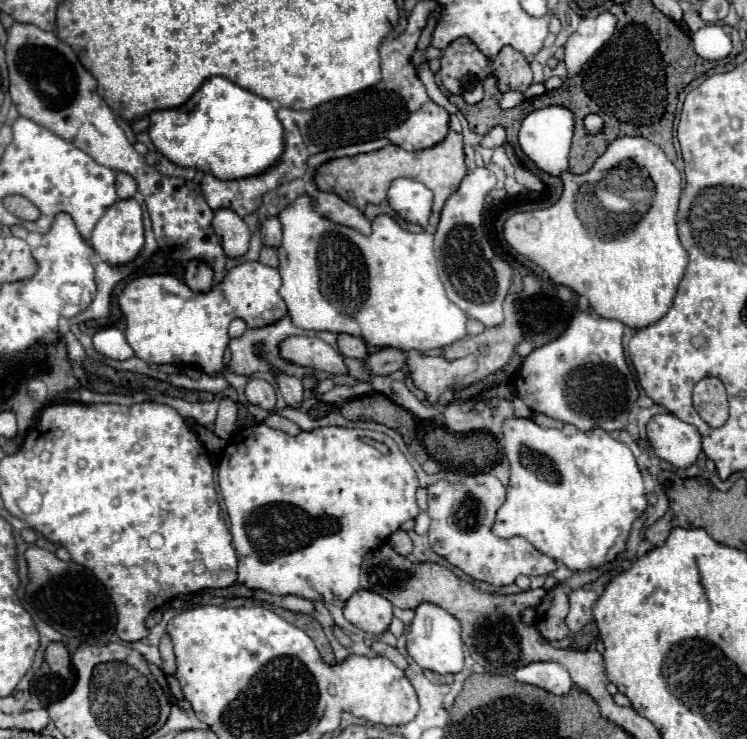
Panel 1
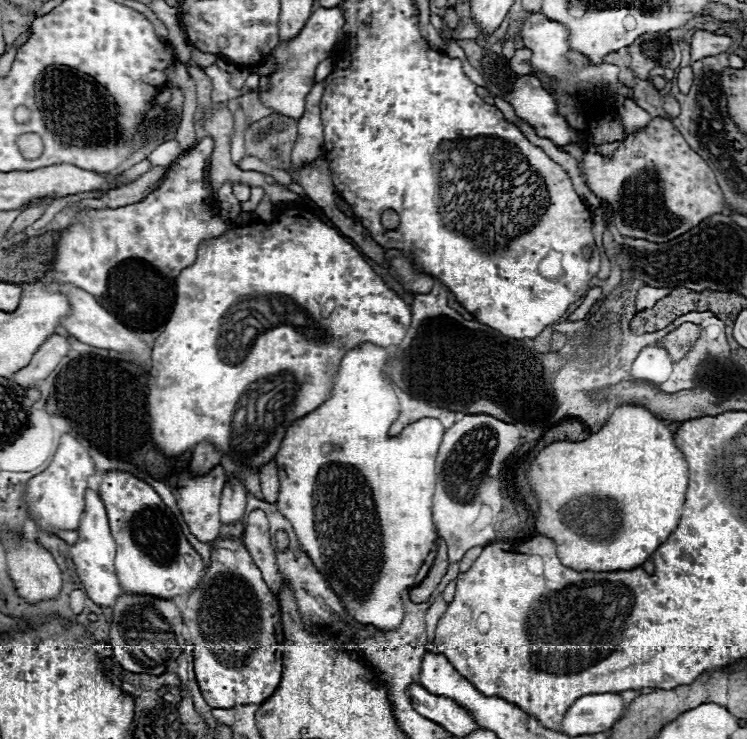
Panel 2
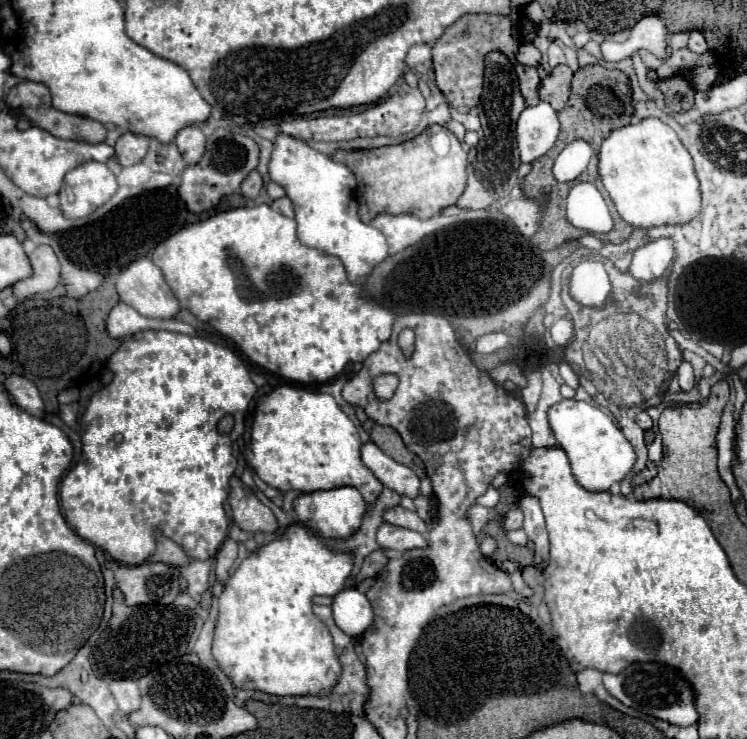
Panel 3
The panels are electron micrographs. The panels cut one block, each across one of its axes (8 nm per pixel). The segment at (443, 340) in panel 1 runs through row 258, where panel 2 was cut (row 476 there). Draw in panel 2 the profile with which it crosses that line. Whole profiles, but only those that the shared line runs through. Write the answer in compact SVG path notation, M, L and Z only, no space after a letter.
M360 344L360 348L354 348L352 352L348 352L344 356L344 360L340 362L340 372L336 374L336 384L332 386L332 390L334 390L332 396L320 408L316 408L316 412L310 412L308 416L296 420L296 424L292 424L292 428L288 428L288 432L280 444L280 452L276 454L278 476L280 476L280 496L278 496L276 504L278 504L280 514L292 522L294 532L300 542L300 548L310 556L312 564L318 568L318 572L328 580L330 588L342 600L346 614L360 624L372 624L374 628L384 630L384 632L396 630L400 626L400 622L404 620L402 592L420 584L426 578L428 570L434 564L436 552L438 552L438 534L432 524L432 496L434 496L434 486L436 486L434 458L438 454L440 440L446 432L446 428L440 424L440 420L422 418L418 422L408 424L398 436L388 434L392 422L398 418L398 398L392 390L392 382L382 376L382 368L386 364L386 358L388 358L388 352L384 348L376 348L374 344Z

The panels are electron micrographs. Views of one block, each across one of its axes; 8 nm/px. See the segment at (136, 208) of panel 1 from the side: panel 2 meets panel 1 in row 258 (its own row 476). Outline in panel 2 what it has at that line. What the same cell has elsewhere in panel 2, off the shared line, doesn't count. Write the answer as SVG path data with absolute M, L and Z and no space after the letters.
M106 472L98 494L106 506L112 536L118 544L116 574L124 594L172 600L176 596L188 596L198 588L208 566L188 538L184 538L178 518L152 486L126 472Z

